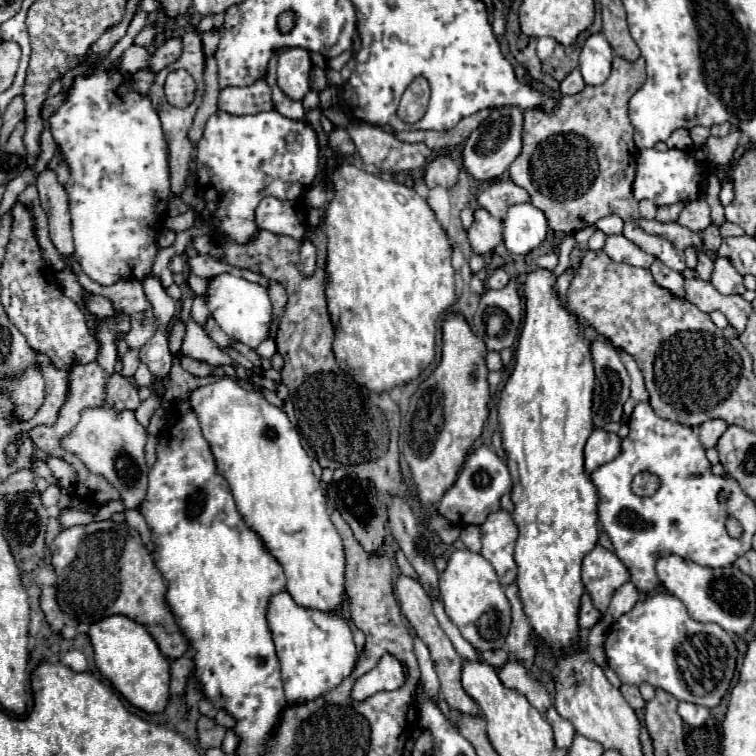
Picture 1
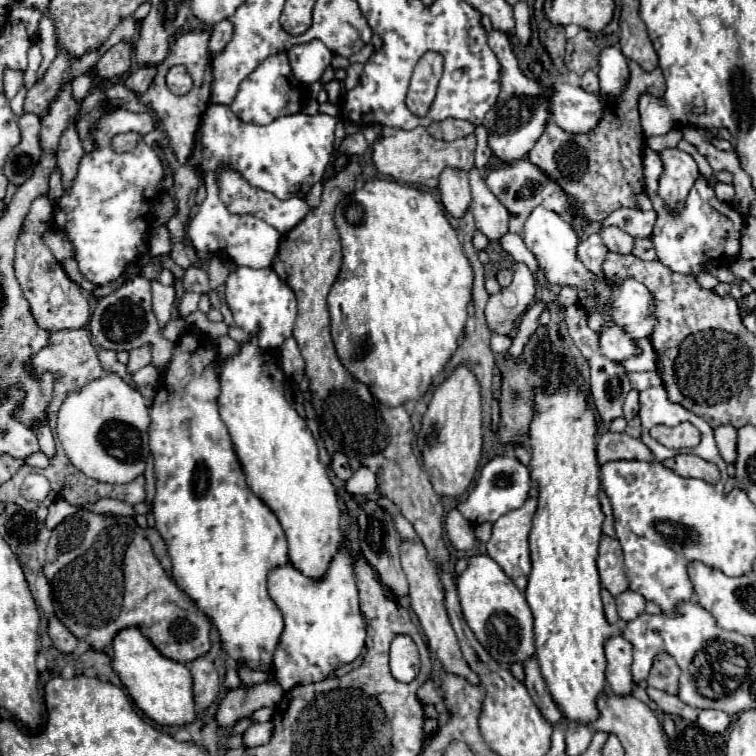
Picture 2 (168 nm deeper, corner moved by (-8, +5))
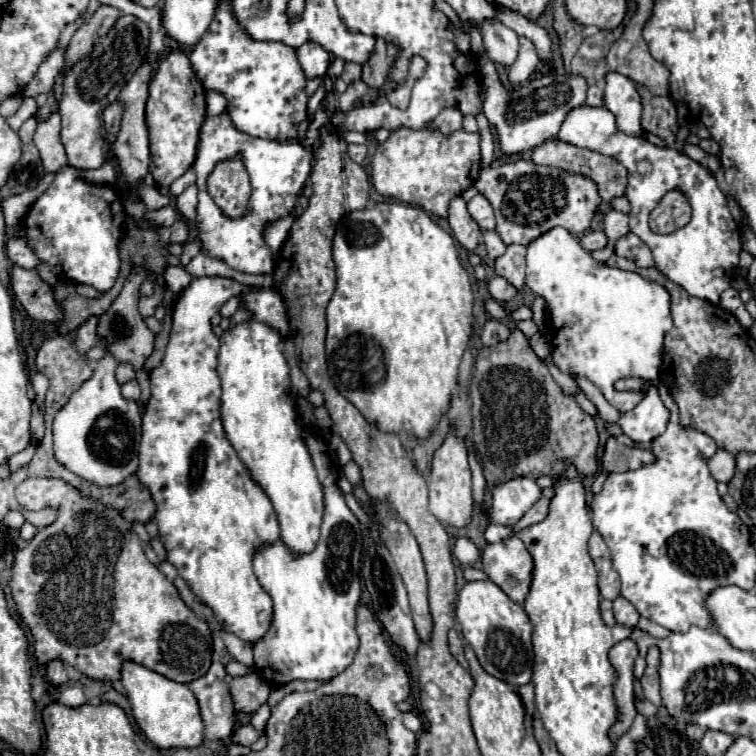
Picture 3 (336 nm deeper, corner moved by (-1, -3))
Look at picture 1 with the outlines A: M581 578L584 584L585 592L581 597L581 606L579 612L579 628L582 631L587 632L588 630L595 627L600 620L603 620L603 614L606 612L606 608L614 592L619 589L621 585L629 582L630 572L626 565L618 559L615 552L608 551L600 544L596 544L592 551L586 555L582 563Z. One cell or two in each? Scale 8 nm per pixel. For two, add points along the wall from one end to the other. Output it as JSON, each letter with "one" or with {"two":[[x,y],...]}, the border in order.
{"A":{"two":[[585,592],[589,595],[593,604],[603,613]]}}

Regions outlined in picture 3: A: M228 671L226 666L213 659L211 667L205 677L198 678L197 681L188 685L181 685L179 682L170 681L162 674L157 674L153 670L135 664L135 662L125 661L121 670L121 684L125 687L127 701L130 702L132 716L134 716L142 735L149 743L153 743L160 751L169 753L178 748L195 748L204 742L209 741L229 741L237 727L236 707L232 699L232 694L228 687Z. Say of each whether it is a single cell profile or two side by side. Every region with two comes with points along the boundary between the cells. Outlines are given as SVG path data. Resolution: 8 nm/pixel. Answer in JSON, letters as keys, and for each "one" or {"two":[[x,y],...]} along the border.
{"A":{"two":[[188,685],[188,689],[198,703],[203,723],[204,738]]}}

